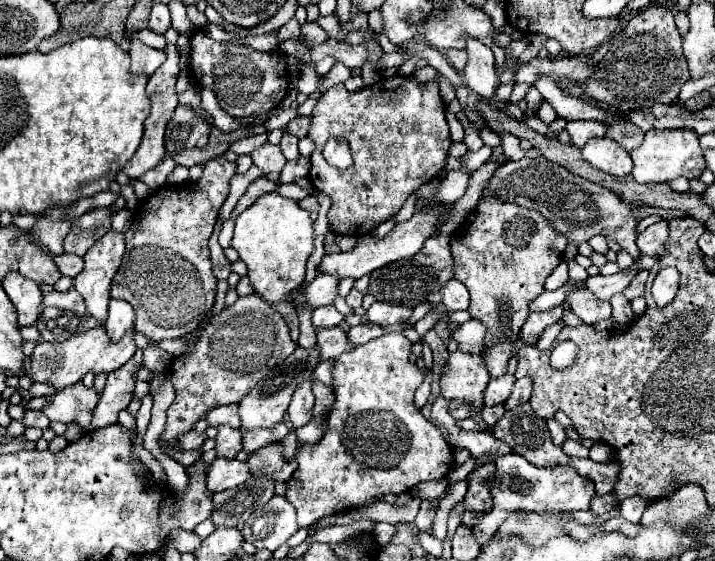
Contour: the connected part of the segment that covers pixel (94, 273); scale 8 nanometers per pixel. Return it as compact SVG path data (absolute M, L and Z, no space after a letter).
M109 230L83 256L85 268L73 280L73 286L85 298L87 310L95 318L105 320L107 316L107 304L111 300L109 286L115 272L119 270L123 252L125 252L123 234Z

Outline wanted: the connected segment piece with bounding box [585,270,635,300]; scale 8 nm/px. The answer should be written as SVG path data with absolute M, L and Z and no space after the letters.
M617 272L613 276L591 276L585 280L585 286L589 292L593 292L601 300L609 300L613 294L623 292L623 288L631 282L635 274L633 272Z

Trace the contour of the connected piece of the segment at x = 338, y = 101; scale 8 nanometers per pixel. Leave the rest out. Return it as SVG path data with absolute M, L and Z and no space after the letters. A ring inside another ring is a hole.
M393 76L393 78L381 78L369 88L361 88L357 92L349 92L343 84L335 84L329 88L321 100L317 102L313 114L311 114L311 130L307 134L315 142L315 152L311 154L311 170L309 170L309 182L315 190L327 194L331 198L329 208L329 224L335 234L345 236L365 236L371 234L381 222L391 220L403 206L403 202L423 184L443 170L449 148L453 144L449 126L443 114L443 100L437 90L437 82L419 84L411 76ZM341 136L349 142L351 154L353 154L353 166L347 170L333 168L325 162L321 150L329 138Z

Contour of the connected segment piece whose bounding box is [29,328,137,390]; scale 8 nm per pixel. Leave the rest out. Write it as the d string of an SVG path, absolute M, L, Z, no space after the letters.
M95 328L93 332L85 332L83 336L69 338L65 342L39 342L31 354L31 372L29 378L33 382L43 382L49 386L55 386L57 390L63 390L71 384L77 384L87 372L109 374L117 368L121 368L137 350L133 336L123 336L121 342L109 344L109 338L105 336L105 328Z

